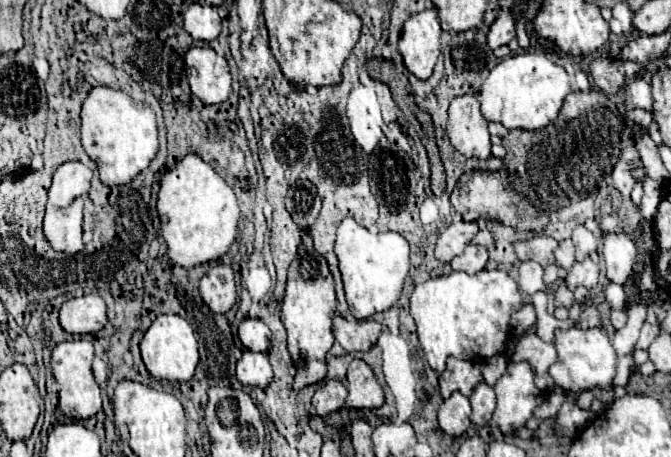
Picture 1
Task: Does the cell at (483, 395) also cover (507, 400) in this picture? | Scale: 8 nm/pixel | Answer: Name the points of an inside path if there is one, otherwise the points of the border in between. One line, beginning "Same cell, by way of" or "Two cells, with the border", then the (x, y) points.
Two cells, with the border (489, 428), (489, 423), (491, 422), (494, 410), (497, 406), (497, 396), (494, 388)

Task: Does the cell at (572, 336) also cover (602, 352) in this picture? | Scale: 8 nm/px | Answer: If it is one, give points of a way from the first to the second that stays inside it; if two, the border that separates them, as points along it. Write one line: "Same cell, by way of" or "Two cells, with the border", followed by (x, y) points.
Same cell, by way of (595, 349)

